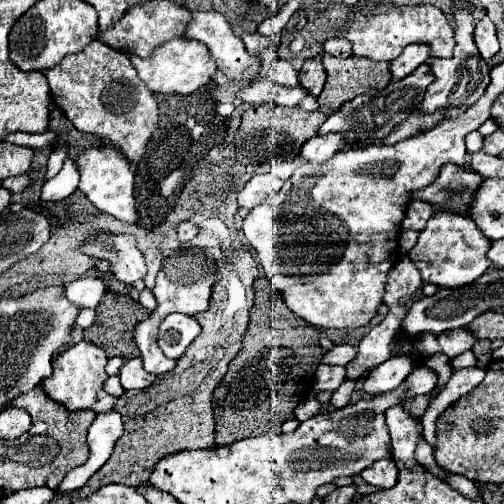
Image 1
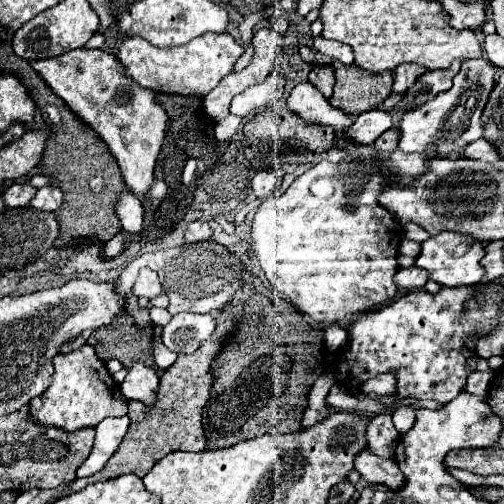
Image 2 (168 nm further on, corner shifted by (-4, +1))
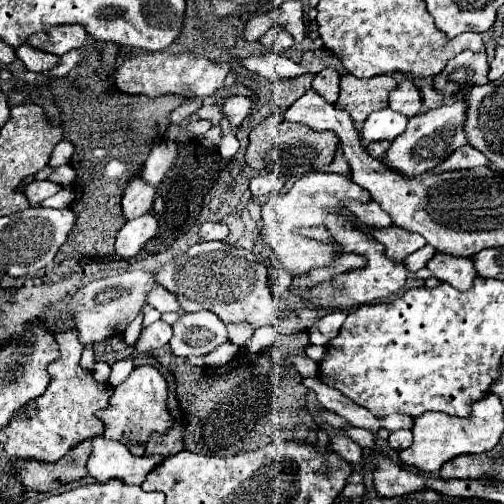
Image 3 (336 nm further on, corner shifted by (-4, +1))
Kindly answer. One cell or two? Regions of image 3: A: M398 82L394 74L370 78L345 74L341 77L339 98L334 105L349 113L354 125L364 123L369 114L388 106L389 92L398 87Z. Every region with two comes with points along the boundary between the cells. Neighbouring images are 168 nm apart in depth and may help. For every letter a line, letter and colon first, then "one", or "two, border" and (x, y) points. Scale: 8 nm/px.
A: one

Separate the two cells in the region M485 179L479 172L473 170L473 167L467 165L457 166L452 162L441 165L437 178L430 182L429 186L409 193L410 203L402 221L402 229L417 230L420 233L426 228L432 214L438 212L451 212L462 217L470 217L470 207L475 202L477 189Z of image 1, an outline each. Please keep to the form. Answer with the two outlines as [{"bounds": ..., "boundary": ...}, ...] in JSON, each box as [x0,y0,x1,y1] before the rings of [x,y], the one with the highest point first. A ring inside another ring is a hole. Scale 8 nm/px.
[{"bounds":[409,162,485,217],"boundary":[[[449,162],[441,165],[437,178],[429,186],[409,193],[410,201],[419,199],[430,204],[434,207],[434,213],[451,212],[470,217],[477,189],[485,179],[473,167]]]},{"bounds":[402,199,434,233],"boundary":[[[419,199],[410,201],[402,221],[402,229],[417,230],[420,233],[426,228],[426,223],[432,214],[434,214],[434,207],[431,207],[430,204]]]}]

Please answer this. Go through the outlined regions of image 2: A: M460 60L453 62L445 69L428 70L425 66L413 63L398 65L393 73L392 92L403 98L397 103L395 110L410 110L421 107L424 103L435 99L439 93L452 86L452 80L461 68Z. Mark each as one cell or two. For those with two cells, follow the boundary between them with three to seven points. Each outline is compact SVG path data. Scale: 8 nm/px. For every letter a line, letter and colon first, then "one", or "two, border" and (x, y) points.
A: two, border (427, 70), (412, 83), (402, 96)

